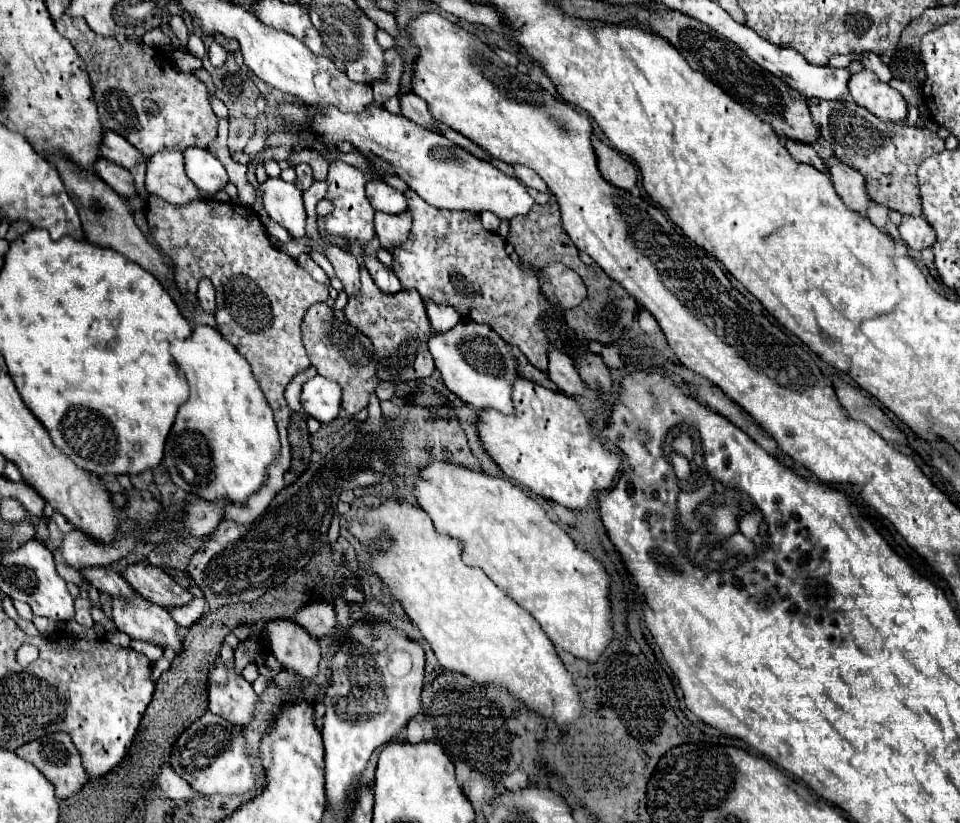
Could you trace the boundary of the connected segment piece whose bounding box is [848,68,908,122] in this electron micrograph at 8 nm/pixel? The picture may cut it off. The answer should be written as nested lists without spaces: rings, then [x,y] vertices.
[[[860,70],[848,80],[850,94],[854,102],[866,110],[870,110],[880,120],[902,122],[908,114],[906,102],[900,92],[896,92],[886,82],[878,80],[872,70]]]

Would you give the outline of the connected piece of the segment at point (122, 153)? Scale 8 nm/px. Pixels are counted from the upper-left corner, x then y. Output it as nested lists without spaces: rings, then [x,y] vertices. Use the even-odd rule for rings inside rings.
[[[106,130],[104,140],[102,140],[102,156],[126,170],[132,170],[138,166],[142,160],[146,160],[140,150],[136,150],[130,142],[126,142],[120,134]]]

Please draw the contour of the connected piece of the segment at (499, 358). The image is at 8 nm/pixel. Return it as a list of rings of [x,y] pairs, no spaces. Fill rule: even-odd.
[[[468,320],[458,322],[450,332],[434,334],[428,342],[428,348],[446,388],[462,402],[470,404],[478,412],[492,408],[502,414],[514,414],[512,386],[518,378],[516,356],[512,354],[510,344],[496,336],[490,326]]]

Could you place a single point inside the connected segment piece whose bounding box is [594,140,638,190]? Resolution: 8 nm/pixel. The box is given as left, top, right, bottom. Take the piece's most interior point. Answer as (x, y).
(618, 170)

